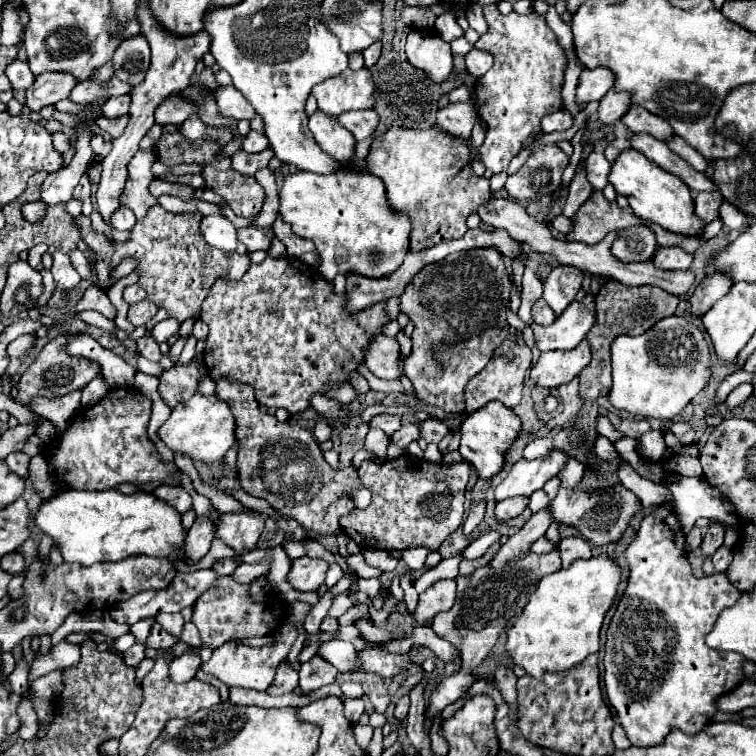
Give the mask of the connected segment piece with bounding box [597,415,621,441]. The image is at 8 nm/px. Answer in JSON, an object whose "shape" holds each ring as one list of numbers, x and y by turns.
{"shape":[[599,415,597,417,597,431,601,433,601,435,605,435,609,441,615,441,617,437,621,437,621,433,611,425,611,421,607,419,607,417,603,417,603,415]]}

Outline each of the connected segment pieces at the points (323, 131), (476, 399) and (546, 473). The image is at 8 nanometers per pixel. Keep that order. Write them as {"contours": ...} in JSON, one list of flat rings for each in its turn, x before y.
{"contours":[[[321,111,313,113,309,117,309,129,319,147,325,153,331,153,331,157,337,157,337,161,351,161,355,155,355,137,351,137,351,133,347,133,331,115]],[[505,339,495,351,493,351,493,357,491,361,487,363,487,367,483,371,479,371,465,387,465,409,467,413,483,407,485,403,497,399,501,401,503,405,507,407,515,407,519,401,521,401,521,389,523,389,523,379,525,379,525,373,527,369,531,367,533,363,533,355,531,355,531,349,527,345,517,345,515,341,511,339]],[[553,449,547,459,535,461,517,461,509,475,495,487,495,499,503,501,515,495,531,495,541,489,553,475,557,475,565,465,565,453]]]}

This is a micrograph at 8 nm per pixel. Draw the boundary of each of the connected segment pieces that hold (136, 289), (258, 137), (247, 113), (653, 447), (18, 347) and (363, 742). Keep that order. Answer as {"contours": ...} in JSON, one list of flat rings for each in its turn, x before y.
{"contours":[[[129,285,125,287,123,291,123,299,131,305,131,303,137,303,137,301,143,301,145,299,145,291,139,287,139,285]],[[249,131,249,135,243,141,243,151,247,151,247,153,259,153,267,147,269,147,267,137,263,133,257,133,257,131]],[[229,85,229,87,219,87,219,103,217,103,219,115,221,117,231,117,231,119,253,119,255,109,251,109,251,103,241,97,241,93]],[[647,431,639,439,639,455,645,461,659,461,665,453,665,441,663,441,663,431]],[[21,335,15,341,11,341,11,345,7,347,7,353,9,357,19,357,25,351,29,351,33,345,35,345,35,335]],[[359,723,355,725,355,739,357,739,357,745,365,751,371,743,371,737,373,737,373,729,371,727,361,727]]]}

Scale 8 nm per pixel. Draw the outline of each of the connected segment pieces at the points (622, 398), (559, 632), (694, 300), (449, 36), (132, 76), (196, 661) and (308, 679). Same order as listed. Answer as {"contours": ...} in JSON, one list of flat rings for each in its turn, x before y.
{"contours":[[[671,315,657,321,657,325,643,335,619,335,615,337,615,343,611,343,613,385,609,401,615,409,625,411,631,417,673,419,705,387,711,353,711,339,703,331,699,319]],[[609,557,579,559,569,569,561,569,559,573,545,575,539,581,539,587,529,597,529,603,525,605,523,613,515,619,515,623,507,631,505,651,511,659,511,663,515,665,513,666,515,675,520,678,527,673,535,679,543,679,545,673,563,673,563,671,579,665,587,655,597,653,599,651,599,629,601,629,607,609,613,603,615,593,617,593,619,579,621,579,619,567]],[[715,273,713,277,703,279,701,285,695,289,695,293,689,299,691,317,705,315,715,305,715,301,719,301,729,289,731,289,731,279,727,275]],[[445,11,441,17,437,17,435,29,443,37,443,41,447,41,447,43,463,35,463,29,457,25,457,21,455,21,455,17,453,17,451,11]],[[143,35,125,39,113,53,115,77,123,83,137,85,143,81,149,69,149,43]],[[193,651,183,653,181,657,171,661,169,677,175,683,187,683,187,681,191,681,195,677,195,671,199,669,199,665,201,665,201,657,199,655,195,655]],[[311,657,307,663,301,663,301,669,299,669,299,689,301,693,311,693,323,685,331,685,335,683,335,677,337,677,337,669,323,661,321,657]]]}

